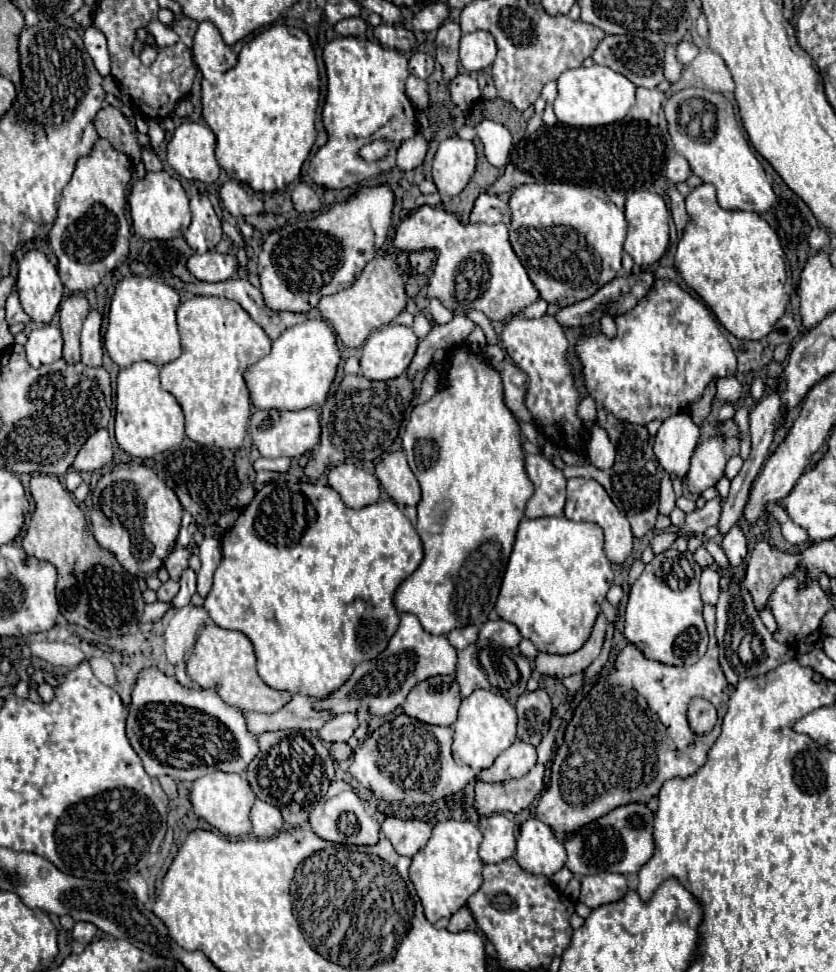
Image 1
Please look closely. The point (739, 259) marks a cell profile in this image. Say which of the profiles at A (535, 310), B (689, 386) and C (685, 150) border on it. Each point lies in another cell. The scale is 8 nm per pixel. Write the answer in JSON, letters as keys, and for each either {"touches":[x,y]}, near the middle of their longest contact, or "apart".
{"A":"apart","B":{"touches":[709,310]},"C":{"touches":[724,207]}}

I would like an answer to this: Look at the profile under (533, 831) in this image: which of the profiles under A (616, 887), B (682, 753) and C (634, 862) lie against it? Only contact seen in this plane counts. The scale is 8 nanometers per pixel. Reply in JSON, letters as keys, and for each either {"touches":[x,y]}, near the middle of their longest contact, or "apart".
{"A":"apart","B":{"touches":[549,827]},"C":{"touches":[566,851]}}

